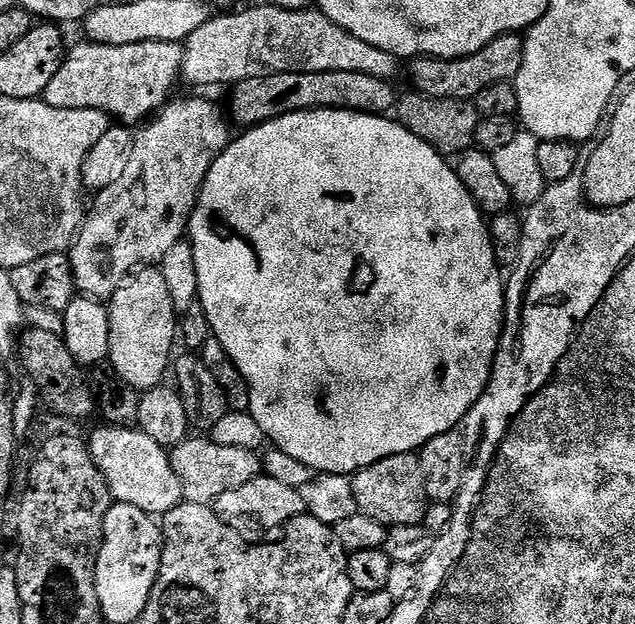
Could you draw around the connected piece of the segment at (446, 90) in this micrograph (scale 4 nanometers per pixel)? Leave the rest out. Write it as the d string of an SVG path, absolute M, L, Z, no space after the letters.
M519 33L497 37L485 49L460 59L433 59L416 57L410 60L411 75L415 78L414 90L422 95L438 99L469 99L474 100L481 89L489 89L489 85L497 85L514 80L515 74L521 69L523 60L524 36Z

